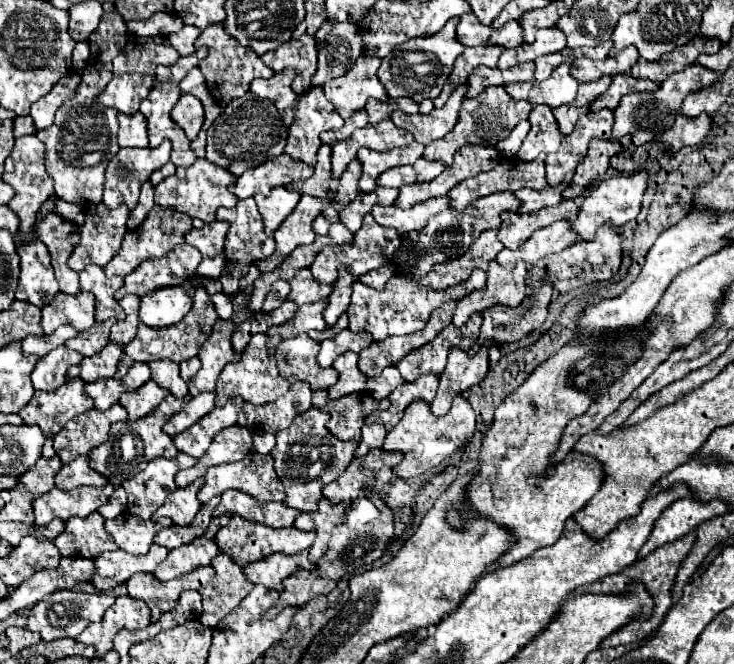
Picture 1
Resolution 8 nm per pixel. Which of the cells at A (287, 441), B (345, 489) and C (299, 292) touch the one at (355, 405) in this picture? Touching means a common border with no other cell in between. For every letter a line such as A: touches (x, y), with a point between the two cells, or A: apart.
A: touches (328, 429)
B: apart
C: apart

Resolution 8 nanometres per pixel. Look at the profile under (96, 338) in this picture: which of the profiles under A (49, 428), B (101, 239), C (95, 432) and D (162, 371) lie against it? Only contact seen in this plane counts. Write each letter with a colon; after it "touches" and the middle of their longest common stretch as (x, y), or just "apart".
A: apart
B: apart
C: apart
D: apart

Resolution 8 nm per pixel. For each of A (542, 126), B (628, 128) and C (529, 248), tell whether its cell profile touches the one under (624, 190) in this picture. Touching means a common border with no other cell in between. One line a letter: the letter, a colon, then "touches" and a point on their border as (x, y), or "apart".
A: apart
B: apart
C: touches (573, 230)

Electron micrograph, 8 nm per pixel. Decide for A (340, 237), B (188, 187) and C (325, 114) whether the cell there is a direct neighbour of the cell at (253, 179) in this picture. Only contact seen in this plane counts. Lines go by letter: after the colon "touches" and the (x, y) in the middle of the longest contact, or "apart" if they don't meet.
A: apart
B: touches (233, 192)
C: touches (297, 160)

